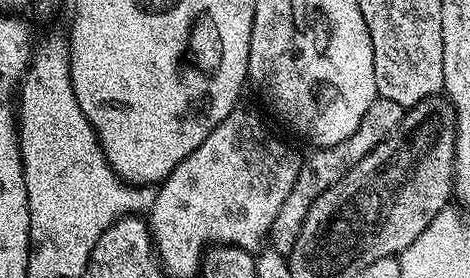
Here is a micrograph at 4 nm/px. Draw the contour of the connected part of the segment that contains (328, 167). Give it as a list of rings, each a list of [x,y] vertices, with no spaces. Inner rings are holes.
[[[377,96],[374,102],[370,102],[370,110],[362,114],[362,122],[358,122],[358,130],[354,130],[350,138],[329,148],[316,148],[313,156],[303,157],[298,179],[294,182],[286,202],[282,202],[282,210],[278,210],[278,215],[274,217],[274,226],[270,226],[268,231],[267,243],[273,250],[286,258],[292,253],[294,242],[298,242],[298,234],[302,230],[302,222],[306,222],[306,214],[310,214],[310,206],[314,206],[314,202],[318,202],[318,198],[322,198],[322,194],[326,194],[326,190],[334,186],[334,182],[341,180],[354,165],[366,158],[366,154],[373,152],[389,134],[395,132],[400,127],[405,111],[402,106],[398,106],[398,102],[390,102],[390,98]]]

